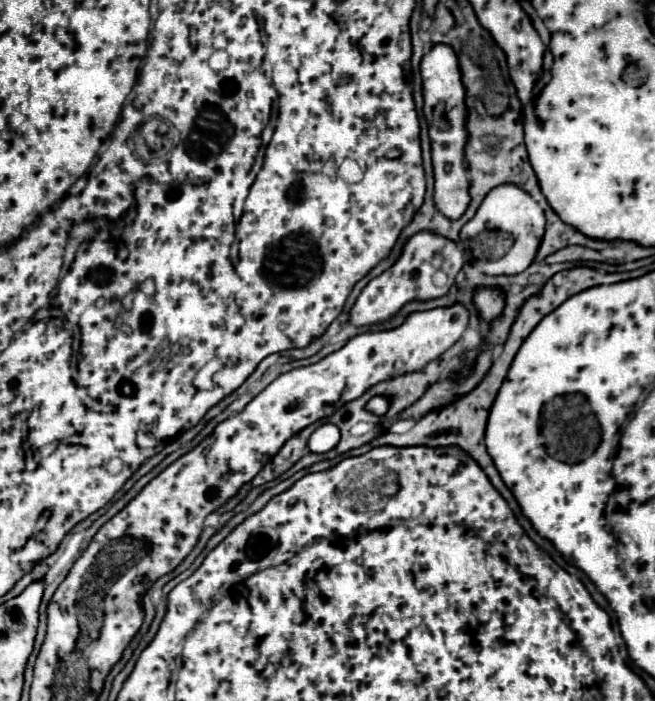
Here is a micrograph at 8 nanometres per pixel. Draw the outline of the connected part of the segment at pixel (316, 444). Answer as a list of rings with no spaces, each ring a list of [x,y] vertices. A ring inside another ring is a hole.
[[[326,423],[322,427],[318,427],[310,441],[308,441],[308,449],[312,453],[326,453],[326,451],[332,451],[340,441],[340,429],[332,423]]]

